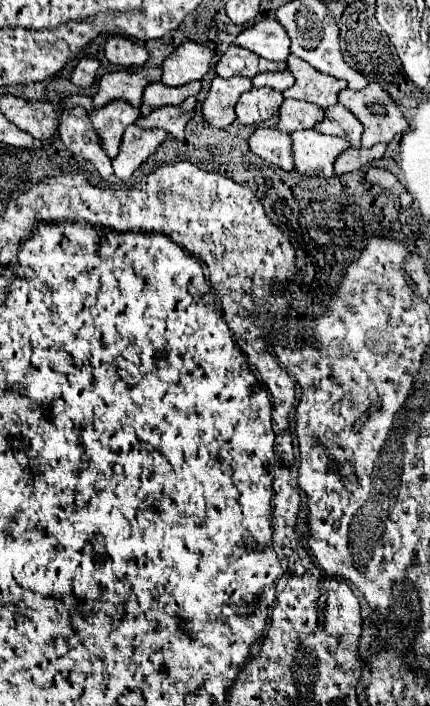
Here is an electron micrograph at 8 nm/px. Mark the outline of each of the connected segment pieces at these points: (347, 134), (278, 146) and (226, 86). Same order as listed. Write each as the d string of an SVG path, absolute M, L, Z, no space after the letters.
M335 104L329 106L325 110L325 118L321 124L315 126L317 132L323 134L331 134L331 136L341 136L345 140L349 140L353 146L361 146L361 122L353 116L353 112L349 112L345 106Z
M257 128L249 138L249 148L263 160L283 170L293 170L293 152L289 134L277 128Z
M215 78L211 84L211 92L203 102L203 114L205 120L215 126L215 128L227 128L231 126L237 116L235 116L235 104L239 100L239 96L247 90L251 90L253 84L249 78Z

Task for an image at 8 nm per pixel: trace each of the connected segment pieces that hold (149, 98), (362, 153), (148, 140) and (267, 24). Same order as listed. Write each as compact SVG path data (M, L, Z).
M163 82L149 84L149 88L145 88L145 92L143 92L141 116L149 116L149 112L163 108L163 106L179 106L185 98L197 96L199 92L201 92L201 82L185 84L185 86L179 86L179 88L167 86Z
M377 144L373 148L349 148L335 160L335 174L355 172L363 168L365 164L371 164L373 160L381 158L385 154L385 144Z
M131 124L125 134L119 148L117 158L113 160L113 170L119 180L127 180L143 160L147 160L167 138L169 134L165 130L145 130L135 124Z
M263 18L255 26L241 32L235 38L235 44L267 60L287 60L287 56L291 54L289 36L283 26L273 18Z

